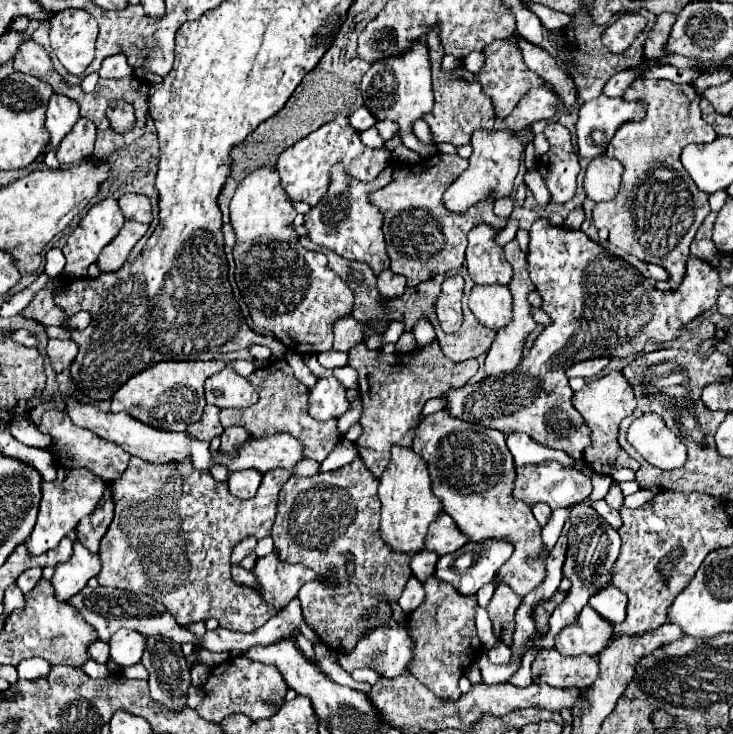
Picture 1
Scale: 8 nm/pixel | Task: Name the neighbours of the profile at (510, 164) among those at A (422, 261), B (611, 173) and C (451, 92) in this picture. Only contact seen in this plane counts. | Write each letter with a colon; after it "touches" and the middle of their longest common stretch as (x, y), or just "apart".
A: touches (470, 206)
B: apart
C: touches (479, 129)

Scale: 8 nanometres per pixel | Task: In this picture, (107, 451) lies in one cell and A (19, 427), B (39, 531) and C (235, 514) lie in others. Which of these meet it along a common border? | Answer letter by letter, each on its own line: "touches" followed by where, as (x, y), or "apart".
A: touches (45, 434)
B: touches (97, 475)
C: touches (123, 471)

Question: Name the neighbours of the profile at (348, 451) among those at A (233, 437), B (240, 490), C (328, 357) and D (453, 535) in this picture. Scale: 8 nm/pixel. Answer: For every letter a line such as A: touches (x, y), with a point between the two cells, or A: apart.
A: apart
B: apart
C: apart
D: apart

